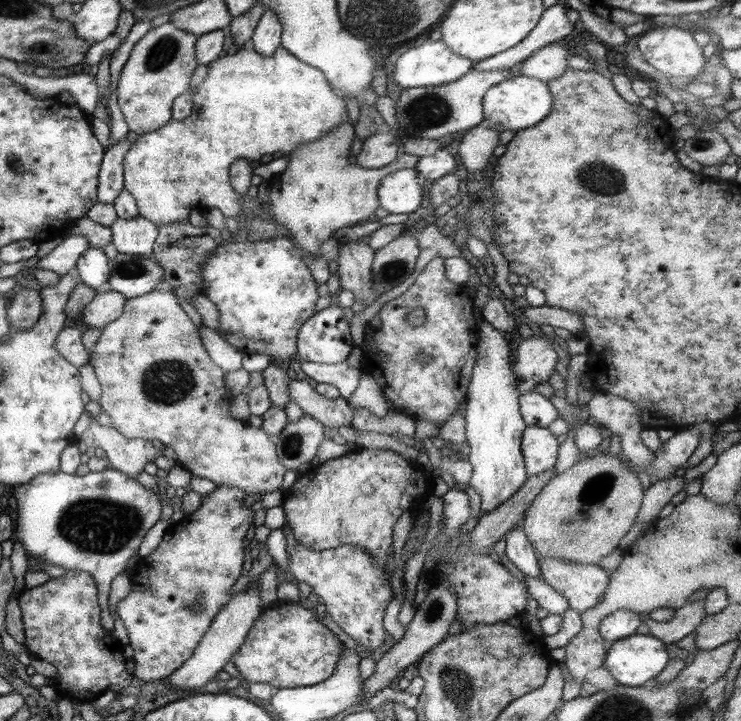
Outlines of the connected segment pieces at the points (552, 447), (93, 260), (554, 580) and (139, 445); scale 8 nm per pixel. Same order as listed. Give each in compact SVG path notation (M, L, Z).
M527 427L521 438L521 451L529 477L555 466L559 443L548 429Z
M88 247L75 266L80 282L96 292L106 289L109 280L109 258L103 248Z
M538 556L540 576L581 614L596 606L608 588L611 571L595 564Z
M90 418L86 437L90 443L106 452L105 458L112 469L119 470L132 479L136 479L146 464L158 455L176 461L176 453L171 448L140 438L126 438L113 427L100 425L97 418Z

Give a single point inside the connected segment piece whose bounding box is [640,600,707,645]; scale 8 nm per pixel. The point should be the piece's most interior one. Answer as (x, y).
(686, 619)

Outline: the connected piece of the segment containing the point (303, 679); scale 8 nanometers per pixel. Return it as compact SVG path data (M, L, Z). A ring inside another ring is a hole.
M301 603L268 607L250 629L232 660L250 684L266 682L275 689L307 687L324 682L334 671L344 644Z

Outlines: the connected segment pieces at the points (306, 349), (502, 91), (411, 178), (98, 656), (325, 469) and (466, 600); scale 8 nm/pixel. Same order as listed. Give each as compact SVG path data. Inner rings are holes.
M335 300L304 322L297 336L297 359L300 362L338 364L347 360L354 348L356 346L350 335L350 317L344 315L343 308Z
M528 76L508 78L490 87L483 98L483 126L492 130L514 132L536 126L548 116L552 108L552 95L546 82Z
M415 168L397 170L385 176L377 190L379 202L391 216L414 212L422 198L422 181Z
M66 570L66 574L59 578L51 578L42 585L26 588L17 598L26 636L25 648L31 656L56 666L58 675L53 678L56 690L62 696L81 703L96 699L96 696L106 691L111 684L118 684L124 689L134 680L126 670L127 660L123 653L124 648L114 638L110 638L112 635L104 632L100 624L100 605L97 594L96 581L87 572Z
M359 449L341 457L330 459L321 465L311 466L301 474L298 480L284 493L282 508L285 521L294 533L299 544L318 551L344 545L356 545L365 548L379 567L392 567L392 527L394 523L416 505L422 505L430 496L434 496L435 477L416 463L404 459L389 449Z
M450 489L445 495L443 502L442 519L440 522L440 532L432 540L429 550L432 556L434 567L429 574L434 573L438 568L438 562L441 560L441 582L447 590L451 590L457 598L457 609L455 619L462 622L464 630L472 631L476 625L496 625L496 622L508 621L510 618L519 617L525 612L526 604L528 604L528 591L525 584L520 581L514 574L510 573L502 563L494 561L489 554L471 552L469 538L471 532L460 534L460 528L468 522L471 517L470 500L464 491Z

